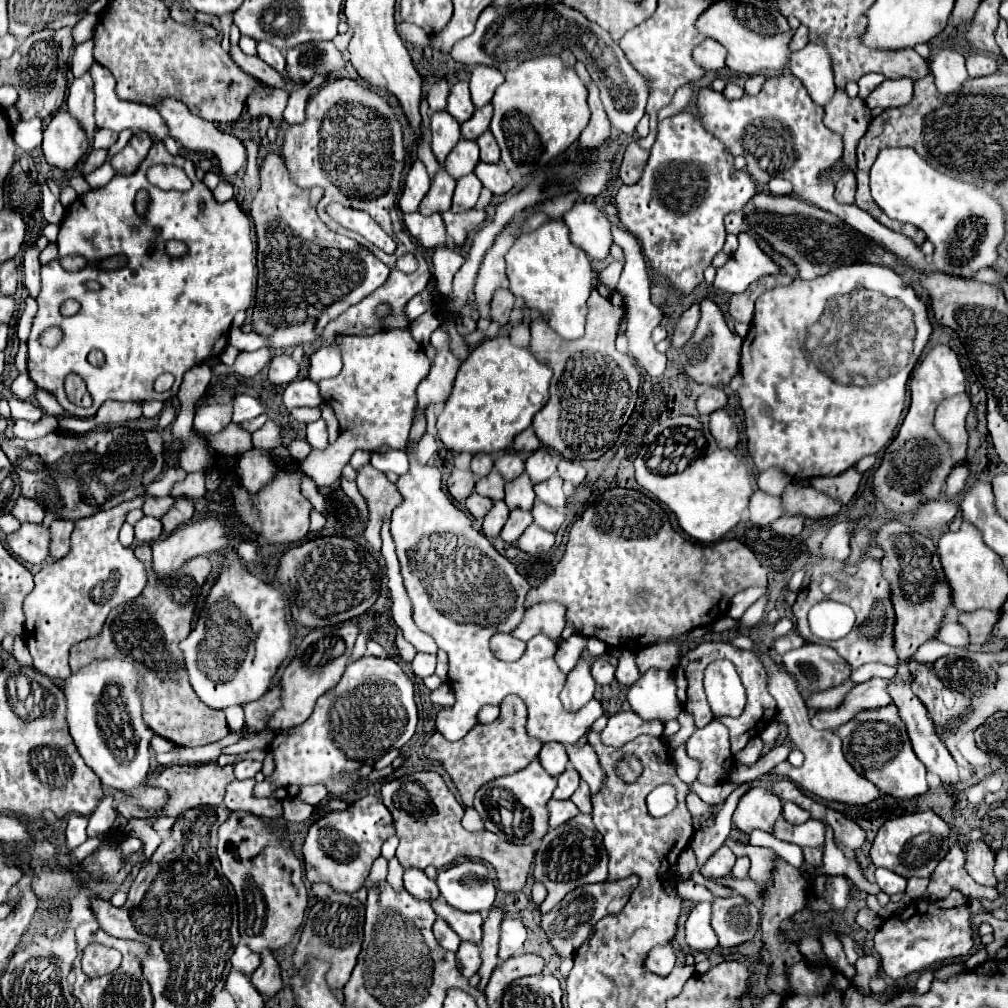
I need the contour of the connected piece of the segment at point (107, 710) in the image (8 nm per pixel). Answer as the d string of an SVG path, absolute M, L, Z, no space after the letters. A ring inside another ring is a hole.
M109 658L93 660L91 664L71 672L61 684L67 698L67 726L71 738L83 756L85 764L99 776L99 780L121 790L143 808L161 808L167 800L165 790L147 786L149 746L155 736L141 716L141 672L129 660Z

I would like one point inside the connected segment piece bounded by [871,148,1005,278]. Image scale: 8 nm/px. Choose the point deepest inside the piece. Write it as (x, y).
(965, 224)

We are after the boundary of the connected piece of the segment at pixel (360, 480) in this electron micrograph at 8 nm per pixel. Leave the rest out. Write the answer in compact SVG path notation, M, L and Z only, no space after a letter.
M371 464L357 470L357 488L367 502L369 508L369 526L365 530L365 538L373 550L373 556L379 558L381 550L381 524L391 518L391 510L401 502L401 494L393 482L385 478L383 472L373 468Z

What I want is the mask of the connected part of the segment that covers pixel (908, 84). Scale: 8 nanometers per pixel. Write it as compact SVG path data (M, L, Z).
M897 78L897 80L885 80L883 84L879 84L869 98L865 100L865 104L869 108L889 108L889 106L903 106L909 104L913 98L913 80L911 78Z

